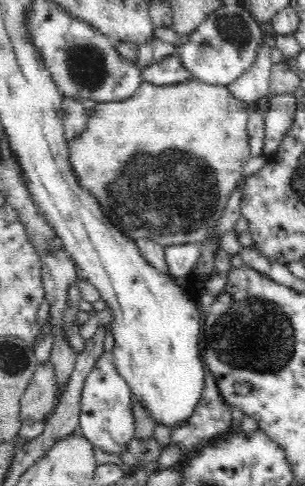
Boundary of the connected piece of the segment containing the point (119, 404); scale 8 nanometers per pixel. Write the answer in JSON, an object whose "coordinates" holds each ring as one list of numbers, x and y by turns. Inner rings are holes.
{"coordinates":[[104,351,84,378,80,394,79,426,81,434,93,445,109,453,119,454,135,438,133,394,127,381,119,374,112,351]]}

